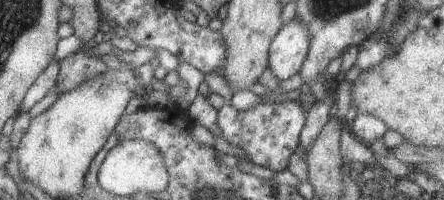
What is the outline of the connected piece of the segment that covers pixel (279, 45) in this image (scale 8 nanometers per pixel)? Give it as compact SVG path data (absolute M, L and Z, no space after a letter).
M295 18L279 28L268 49L268 67L279 82L298 73L308 43L306 27Z

